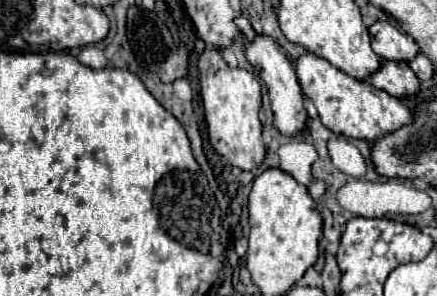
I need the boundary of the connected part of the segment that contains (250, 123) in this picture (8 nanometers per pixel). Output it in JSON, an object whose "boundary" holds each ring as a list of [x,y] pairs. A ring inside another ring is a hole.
{"boundary":[[[204,49],[198,59],[200,71],[200,95],[204,103],[204,117],[208,125],[210,145],[218,155],[222,155],[230,165],[250,171],[258,167],[266,157],[266,147],[262,141],[262,123],[258,119],[260,111],[260,83],[246,69],[232,69],[222,59],[220,51]]]}

